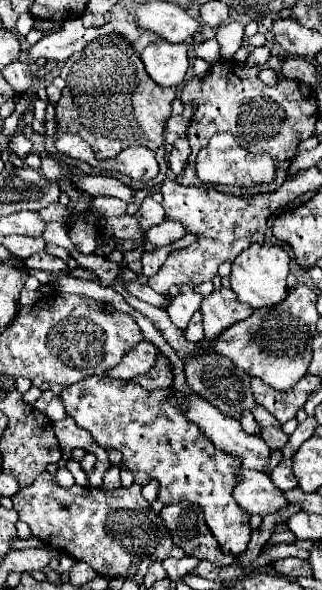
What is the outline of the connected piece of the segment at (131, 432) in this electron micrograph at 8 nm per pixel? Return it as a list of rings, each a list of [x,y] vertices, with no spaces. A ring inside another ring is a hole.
[[[90,376],[86,380],[80,380],[72,386],[68,386],[60,394],[60,400],[64,404],[66,414],[72,416],[80,428],[88,430],[92,434],[92,438],[104,450],[114,448],[114,450],[122,452],[122,462],[128,470],[132,470],[132,472],[142,470],[142,472],[146,472],[148,478],[158,480],[158,484],[160,484],[158,500],[164,506],[174,504],[174,502],[182,502],[182,500],[198,504],[204,512],[206,526],[212,532],[212,536],[216,538],[220,550],[230,554],[230,556],[240,556],[246,552],[246,546],[250,542],[250,532],[252,532],[252,528],[250,528],[252,514],[248,514],[244,508],[240,508],[232,498],[236,478],[240,476],[242,458],[216,448],[206,438],[206,434],[194,422],[188,420],[184,408],[170,402],[168,394],[170,392],[166,392],[166,390],[148,392],[140,384],[134,384],[132,380],[122,382],[122,380],[112,380],[108,376]]]

